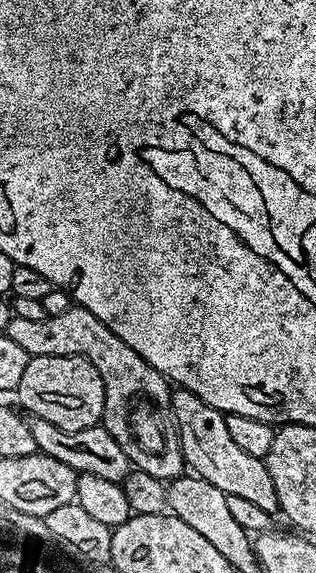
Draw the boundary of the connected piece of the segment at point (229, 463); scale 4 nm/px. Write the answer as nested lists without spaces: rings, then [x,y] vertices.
[[[177,387],[171,393],[172,416],[176,419],[176,432],[180,435],[178,447],[184,455],[185,465],[201,480],[210,482],[210,486],[218,486],[225,496],[246,498],[246,502],[254,502],[261,510],[270,514],[280,512],[278,490],[274,490],[274,478],[270,478],[270,470],[264,460],[254,458],[239,448],[226,431],[225,413],[210,407],[202,398],[198,398],[190,390]]]

